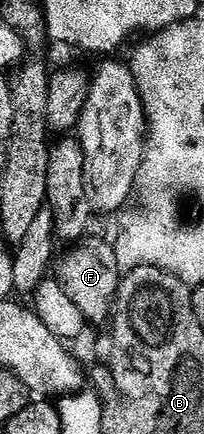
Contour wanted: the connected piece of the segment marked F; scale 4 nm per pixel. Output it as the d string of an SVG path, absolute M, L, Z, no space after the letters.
M93 235L85 236L83 241L77 241L64 257L60 265L58 280L61 287L74 299L74 307L84 316L85 322L93 326L107 326L114 312L116 292L120 286L122 270L118 263L115 244L99 241Z

